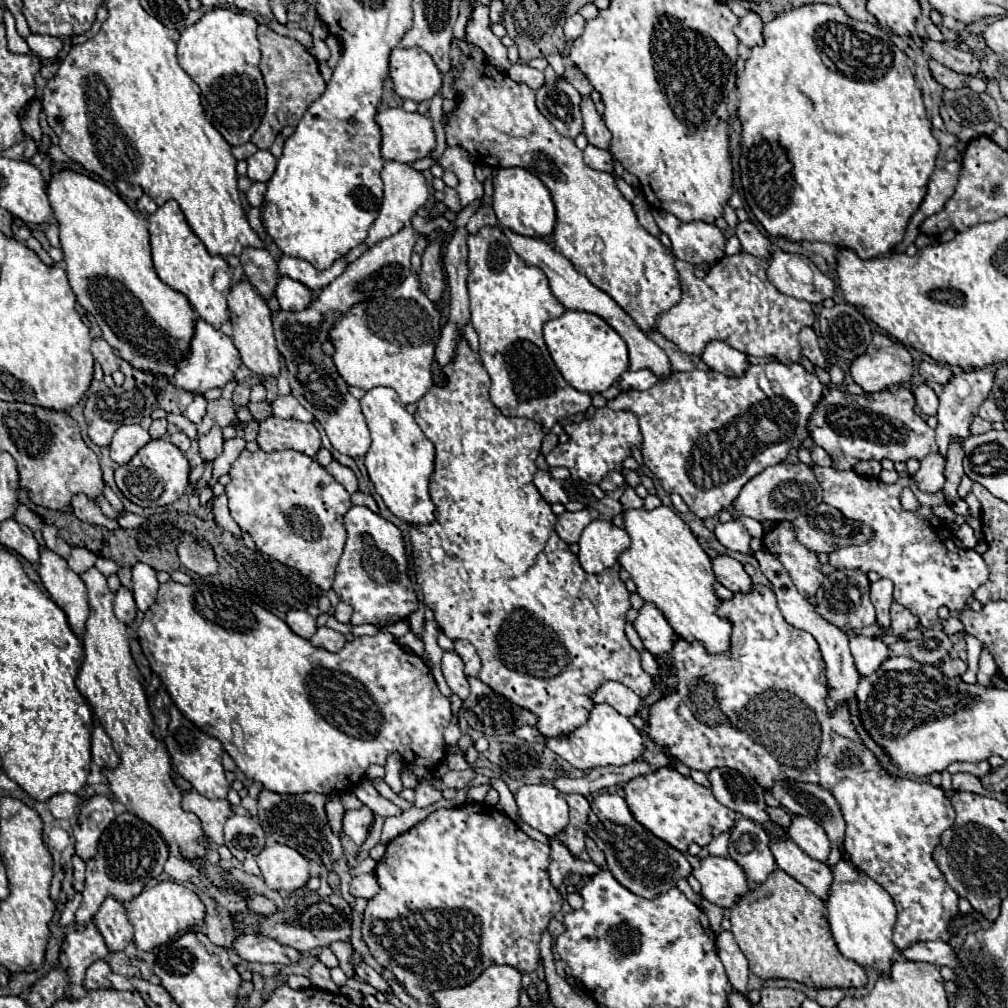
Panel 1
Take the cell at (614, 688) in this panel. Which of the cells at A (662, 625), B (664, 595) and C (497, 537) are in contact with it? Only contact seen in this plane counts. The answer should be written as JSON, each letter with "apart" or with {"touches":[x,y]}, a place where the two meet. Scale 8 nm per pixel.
{"A":"apart","B":"apart","C":{"touches":[614,681]}}

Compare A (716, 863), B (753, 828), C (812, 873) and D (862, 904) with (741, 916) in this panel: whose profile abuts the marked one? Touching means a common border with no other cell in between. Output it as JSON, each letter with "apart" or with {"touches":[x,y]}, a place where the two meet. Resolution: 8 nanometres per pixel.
{"A":{"touches":[740,896]},"B":{"touches":[766,878]},"C":{"touches":[801,883]},"D":{"touches":[836,942]}}

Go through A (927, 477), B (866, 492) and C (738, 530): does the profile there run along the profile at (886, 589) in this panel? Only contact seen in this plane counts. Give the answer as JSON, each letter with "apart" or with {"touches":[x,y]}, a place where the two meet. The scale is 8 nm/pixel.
{"A":"apart","B":{"touches":[893,586]},"C":"apart"}

